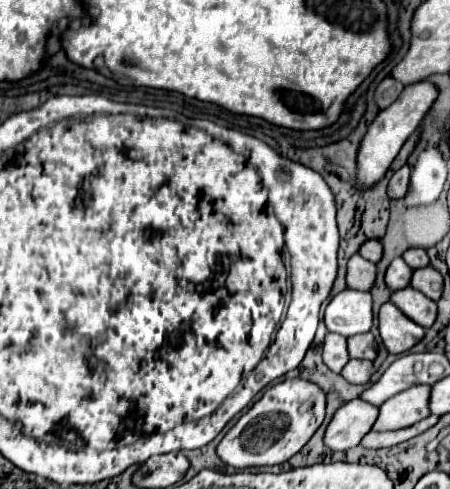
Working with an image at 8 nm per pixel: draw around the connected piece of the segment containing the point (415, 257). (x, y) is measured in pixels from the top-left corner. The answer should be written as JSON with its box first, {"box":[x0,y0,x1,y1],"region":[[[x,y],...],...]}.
{"box":[403,248,429,270],"region":[[[411,248],[411,250],[407,250],[407,252],[403,254],[403,260],[405,260],[413,270],[429,266],[429,256],[427,256],[427,250],[423,250],[423,248]]]}

